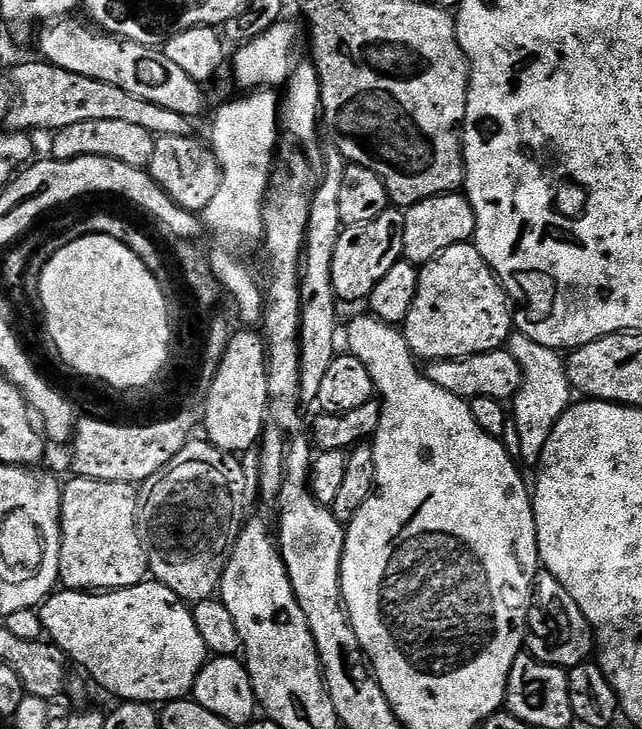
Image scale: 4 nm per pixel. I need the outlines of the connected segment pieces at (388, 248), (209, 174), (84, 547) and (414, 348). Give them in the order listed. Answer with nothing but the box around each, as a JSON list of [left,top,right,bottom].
[[330,206,404,301],[147,135,220,213],[59,478,149,592],[402,243,514,361]]

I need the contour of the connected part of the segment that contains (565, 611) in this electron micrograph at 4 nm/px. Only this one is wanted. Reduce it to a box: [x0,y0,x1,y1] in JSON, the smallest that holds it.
[526,572,594,669]

